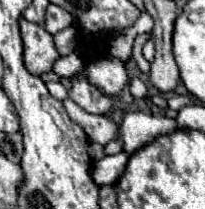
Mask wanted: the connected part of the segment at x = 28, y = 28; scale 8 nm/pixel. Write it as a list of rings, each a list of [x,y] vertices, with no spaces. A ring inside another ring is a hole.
[[[20,19],[20,31],[24,41],[24,65],[32,75],[42,75],[52,69],[58,59],[58,51],[54,47],[52,35],[40,27],[38,23]]]

